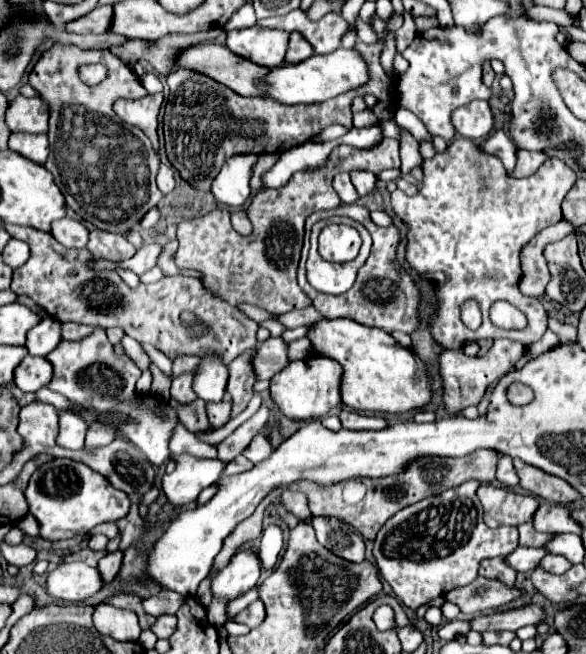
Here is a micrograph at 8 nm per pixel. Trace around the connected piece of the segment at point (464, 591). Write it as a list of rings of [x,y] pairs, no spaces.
[[[478,577],[478,581],[474,581],[474,585],[454,589],[454,591],[446,593],[444,599],[458,605],[460,613],[470,617],[478,611],[484,613],[486,609],[498,609],[500,605],[504,605],[520,595],[522,595],[522,591],[516,587],[506,587],[500,581]]]

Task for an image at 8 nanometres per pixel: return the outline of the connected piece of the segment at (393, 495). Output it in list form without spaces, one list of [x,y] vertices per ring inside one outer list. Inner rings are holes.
[[[476,449],[474,453],[462,457],[462,459],[454,459],[454,457],[428,457],[426,461],[414,461],[414,465],[410,465],[410,469],[406,469],[406,473],[402,475],[394,475],[394,477],[384,477],[384,479],[352,479],[350,483],[340,481],[336,485],[328,485],[328,487],[320,487],[320,485],[310,485],[308,481],[298,481],[294,485],[290,485],[288,489],[292,491],[302,491],[308,497],[308,505],[310,505],[310,513],[314,515],[330,515],[330,517],[338,517],[346,523],[350,523],[352,527],[356,527],[364,539],[374,539],[376,533],[380,531],[380,527],[398,511],[404,509],[416,501],[422,501],[426,497],[438,495],[442,489],[450,489],[454,485],[460,485],[462,481],[468,479],[476,479],[480,483],[490,483],[496,479],[494,467],[498,465],[498,455],[494,455],[494,449]],[[346,485],[364,485],[362,487],[362,495],[358,499],[352,499],[350,495],[346,495],[350,489],[346,489]]]

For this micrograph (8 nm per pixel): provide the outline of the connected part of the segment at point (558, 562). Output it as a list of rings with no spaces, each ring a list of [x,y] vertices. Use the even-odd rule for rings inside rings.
[[[550,555],[542,557],[538,567],[542,567],[548,573],[554,573],[554,575],[562,575],[570,569],[570,565],[566,565],[566,561],[562,561],[562,557],[550,557]]]

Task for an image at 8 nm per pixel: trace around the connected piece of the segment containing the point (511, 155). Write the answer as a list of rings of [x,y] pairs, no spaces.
[[[496,131],[492,137],[488,137],[488,139],[482,143],[482,149],[490,149],[490,153],[494,153],[496,157],[500,157],[508,173],[514,171],[518,147],[514,145],[514,141],[512,141],[504,131]]]

